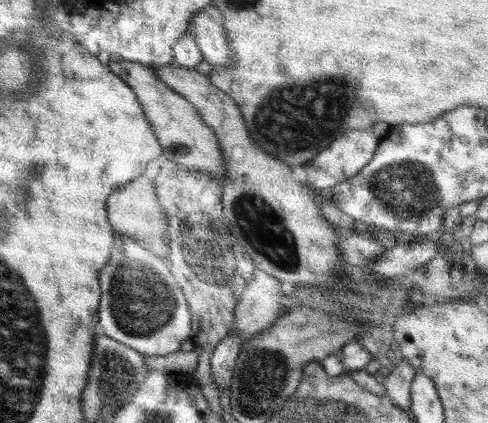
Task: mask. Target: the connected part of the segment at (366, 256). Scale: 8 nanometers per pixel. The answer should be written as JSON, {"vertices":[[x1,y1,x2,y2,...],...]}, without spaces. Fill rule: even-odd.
{"vertices":[[357,231,348,239,340,241,338,248,341,249,345,262,352,266,365,266,370,261,376,262,387,251,373,235,362,235]]}

